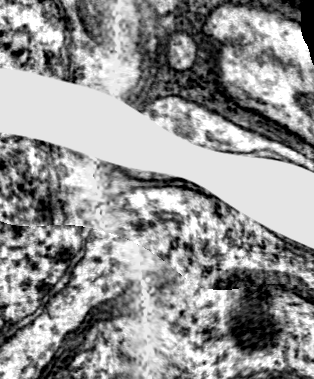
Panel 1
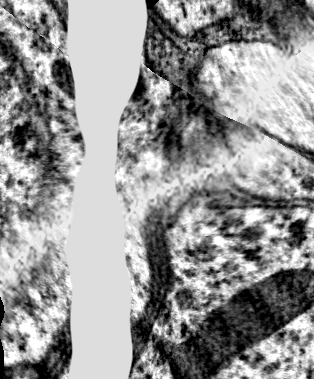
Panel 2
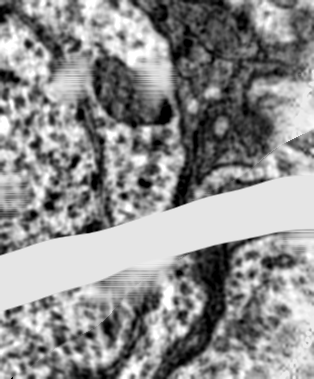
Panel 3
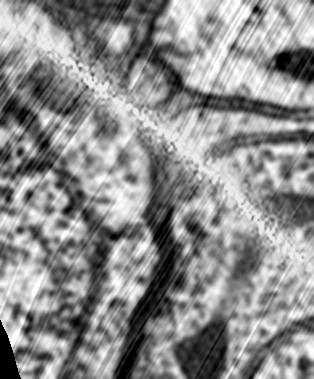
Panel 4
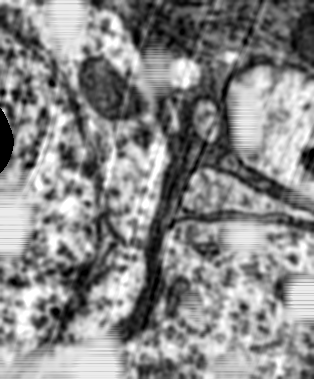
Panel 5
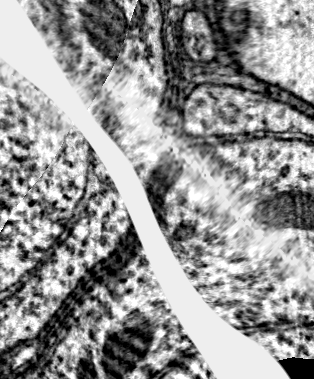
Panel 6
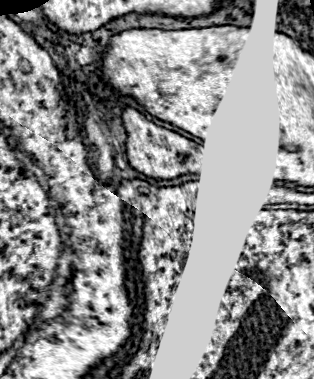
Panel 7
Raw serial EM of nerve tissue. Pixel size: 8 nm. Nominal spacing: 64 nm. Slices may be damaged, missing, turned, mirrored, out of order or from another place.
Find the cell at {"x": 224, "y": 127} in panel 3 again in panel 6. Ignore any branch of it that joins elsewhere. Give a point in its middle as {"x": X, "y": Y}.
{"x": 196, "y": 39}

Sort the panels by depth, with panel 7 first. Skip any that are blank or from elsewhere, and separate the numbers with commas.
7, 2, 4, 6, 5, 1, 3

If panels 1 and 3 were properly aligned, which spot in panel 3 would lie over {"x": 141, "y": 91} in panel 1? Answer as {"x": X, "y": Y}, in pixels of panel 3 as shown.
{"x": 186, "y": 171}

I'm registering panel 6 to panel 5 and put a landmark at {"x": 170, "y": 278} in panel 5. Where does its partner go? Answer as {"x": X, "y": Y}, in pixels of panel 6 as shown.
{"x": 177, "y": 229}

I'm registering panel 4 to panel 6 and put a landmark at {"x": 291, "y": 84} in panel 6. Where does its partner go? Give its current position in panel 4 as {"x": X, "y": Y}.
{"x": 240, "y": 92}

